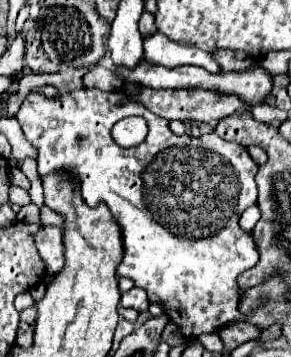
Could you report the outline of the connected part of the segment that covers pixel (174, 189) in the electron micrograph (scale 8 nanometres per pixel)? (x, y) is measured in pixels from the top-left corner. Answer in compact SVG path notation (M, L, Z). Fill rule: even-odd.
M74 90L60 92L56 98L44 98L40 92L30 92L16 120L22 126L26 140L38 150L38 174L50 174L66 170L78 176L82 200L88 206L106 202L120 226L122 234L122 262L116 274L134 280L138 288L148 292L150 302L164 302L166 314L178 324L186 338L198 338L204 332L214 332L228 322L244 320L238 310L240 292L236 290L238 276L258 262L258 248L248 232L238 226L240 214L256 204L256 172L258 164L250 158L248 150L240 144L222 140L216 134L204 134L192 138L188 134L174 134L168 128L168 120L136 106L136 102L124 102L124 92L102 90ZM126 116L142 116L148 122L148 136L138 148L122 148L112 138L112 126Z

